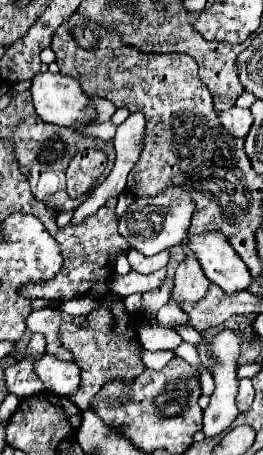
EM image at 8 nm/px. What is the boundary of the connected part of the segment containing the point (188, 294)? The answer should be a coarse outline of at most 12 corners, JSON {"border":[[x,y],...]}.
{"border":[[196,256],[180,262],[170,300],[198,302],[210,280]]}

